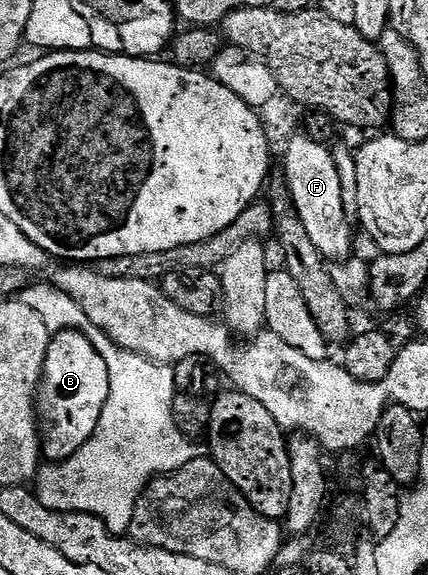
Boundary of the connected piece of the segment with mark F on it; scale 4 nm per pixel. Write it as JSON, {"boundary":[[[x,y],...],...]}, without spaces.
{"boundary":[[[304,132],[293,135],[283,146],[285,152],[285,171],[283,177],[289,186],[289,195],[293,207],[297,209],[311,244],[327,260],[344,260],[354,253],[353,230],[349,227],[351,216],[346,213],[343,204],[343,190],[339,184],[339,174],[335,168],[333,151],[328,145],[311,140]]]}

